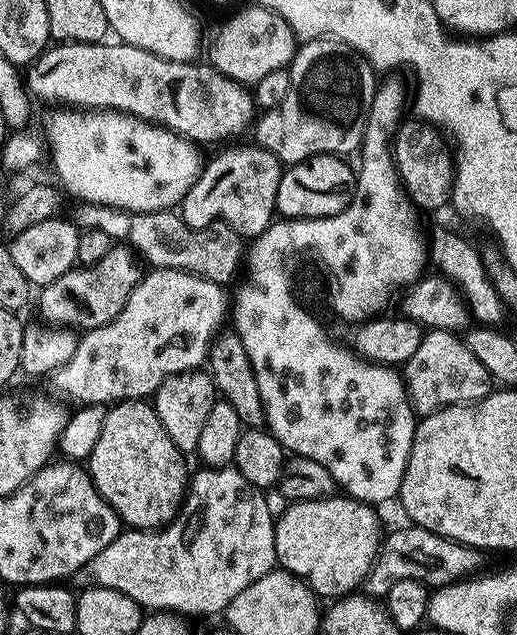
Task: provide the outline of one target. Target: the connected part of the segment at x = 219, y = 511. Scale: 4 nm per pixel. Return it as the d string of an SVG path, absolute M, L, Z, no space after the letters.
M234 465L224 466L222 468L203 468L200 474L190 479L189 489L185 495L185 501L174 520L165 528L158 530L137 530L134 528L124 529L114 540L107 545L101 552L97 552L97 556L93 556L91 563L85 567L86 573L91 573L91 582L96 586L104 586L105 588L113 588L117 592L121 592L125 596L129 596L134 602L146 608L151 612L160 610L170 610L176 614L184 616L192 616L191 614L215 614L226 611L227 606L233 600L233 596L237 596L237 592L241 592L245 588L249 588L249 584L253 584L253 580L257 580L261 576L265 576L276 565L275 561L275 524L276 519L271 518L271 510L267 507L267 502L263 499L264 491L253 487L249 484L249 480L245 480L245 476L241 476L241 472L235 469Z

